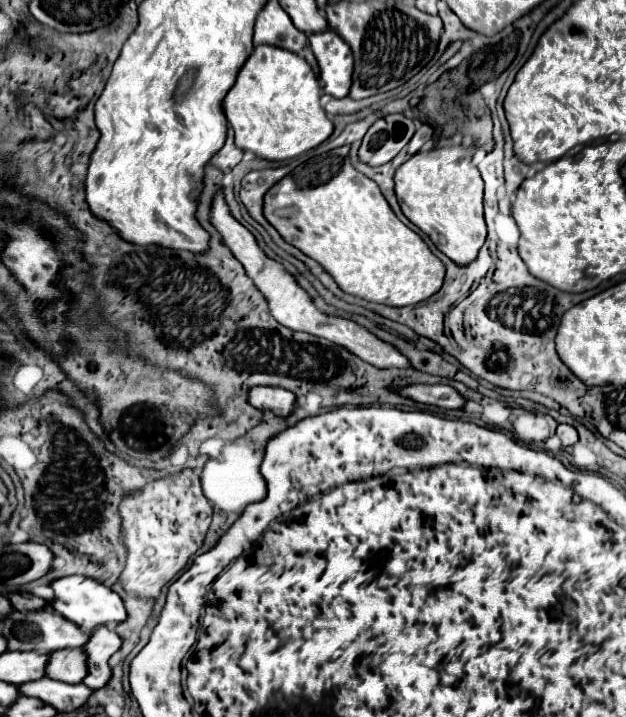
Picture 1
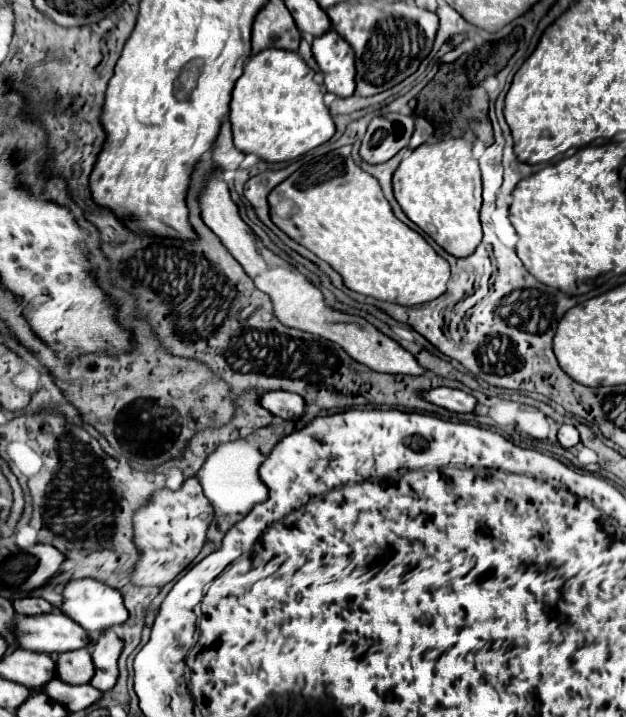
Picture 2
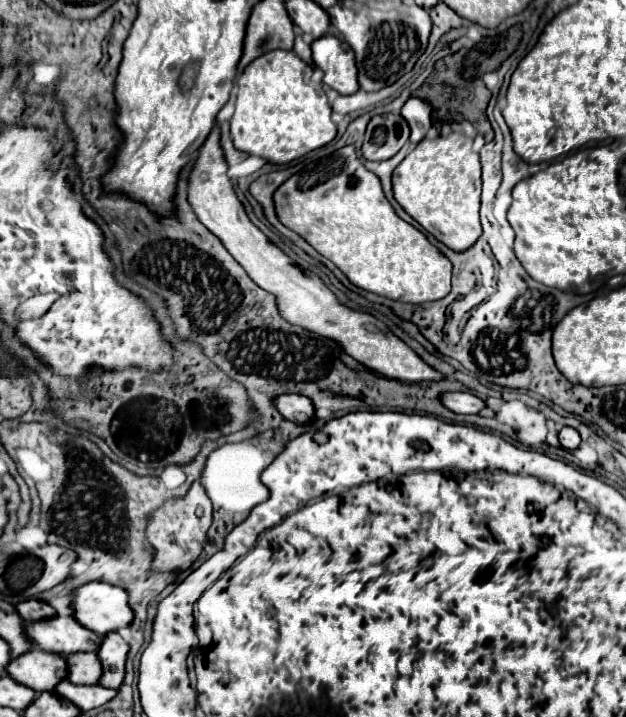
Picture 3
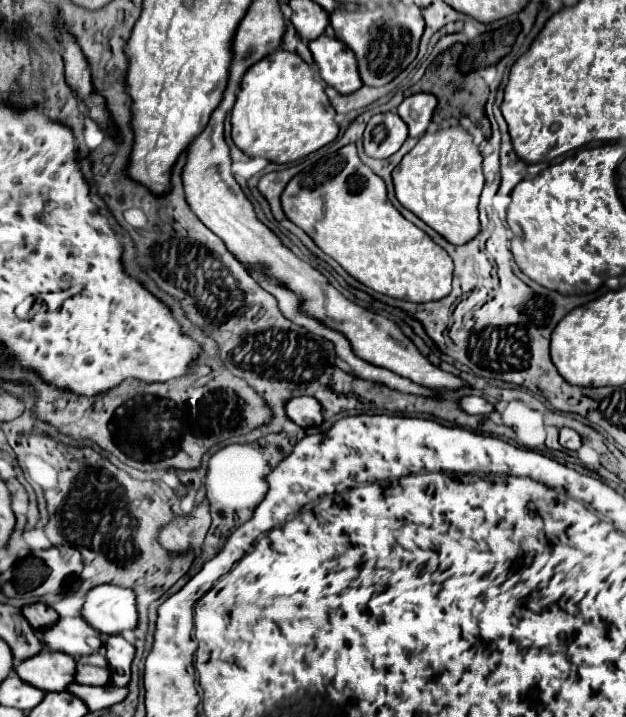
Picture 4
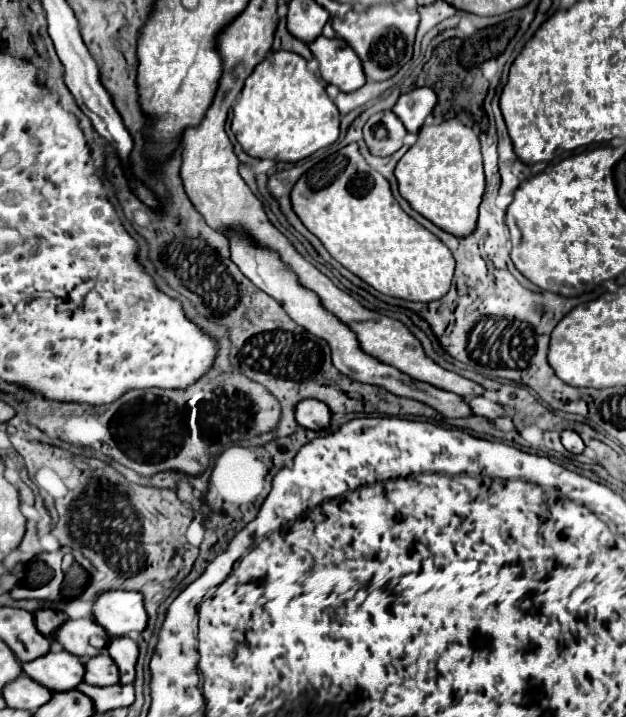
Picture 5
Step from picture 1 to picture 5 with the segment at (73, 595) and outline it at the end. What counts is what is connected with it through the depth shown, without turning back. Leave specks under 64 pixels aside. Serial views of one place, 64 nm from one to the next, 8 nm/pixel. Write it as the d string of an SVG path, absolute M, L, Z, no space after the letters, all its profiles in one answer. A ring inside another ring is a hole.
M126 590L106 592L94 604L94 618L110 636L144 632L148 626L144 596Z

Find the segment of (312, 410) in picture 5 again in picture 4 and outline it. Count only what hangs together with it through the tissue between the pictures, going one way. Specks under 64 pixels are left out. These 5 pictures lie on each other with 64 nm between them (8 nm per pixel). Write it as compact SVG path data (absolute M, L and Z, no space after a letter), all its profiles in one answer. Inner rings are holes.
M298 396L292 398L286 404L286 412L290 416L292 422L296 422L302 428L310 428L310 426L320 426L324 422L324 414L322 414L322 404L316 398L310 396Z

